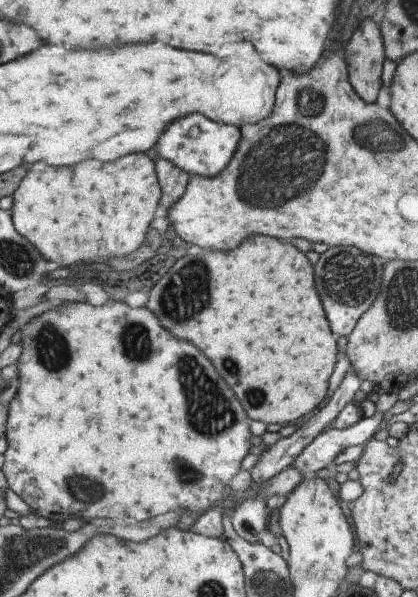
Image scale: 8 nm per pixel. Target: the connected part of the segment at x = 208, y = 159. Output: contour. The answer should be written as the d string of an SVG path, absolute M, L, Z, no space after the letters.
M191 114L191 116L175 120L161 134L155 150L161 158L169 160L189 176L212 177L229 162L238 140L239 129L235 126L223 126L223 124L219 126L199 114Z

